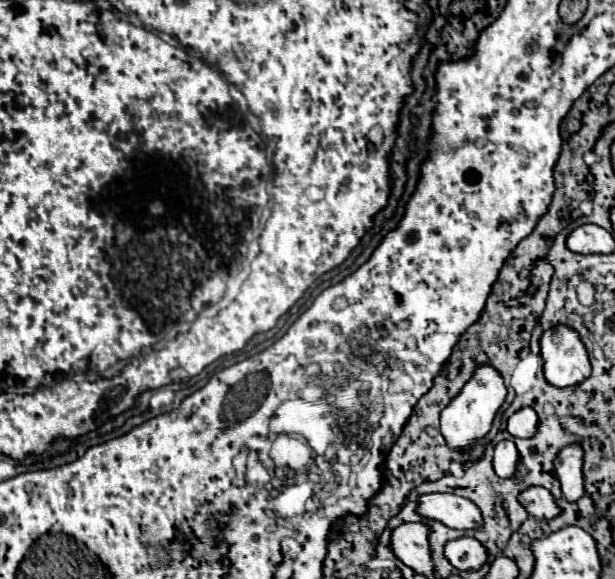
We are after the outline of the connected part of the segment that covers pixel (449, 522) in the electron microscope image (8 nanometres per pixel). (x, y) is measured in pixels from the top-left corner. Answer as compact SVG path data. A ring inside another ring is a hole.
M427 493L417 499L417 515L453 529L479 529L481 511L475 503L453 493Z

